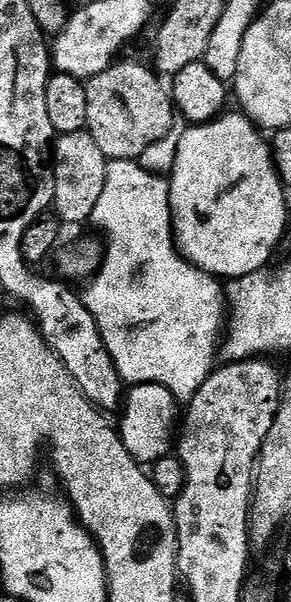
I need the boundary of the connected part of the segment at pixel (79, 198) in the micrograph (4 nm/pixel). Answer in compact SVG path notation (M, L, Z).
M81 130L66 135L58 134L53 145L53 176L55 177L55 193L52 210L62 224L86 223L92 220L95 205L103 193L103 185L107 181L108 162L95 145L95 139L88 130Z

